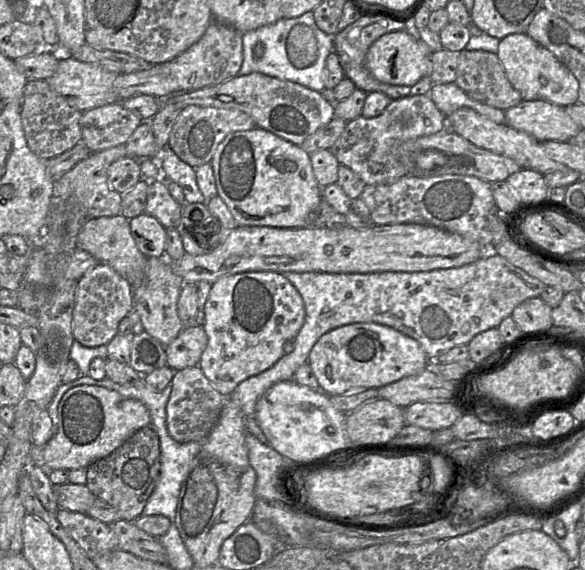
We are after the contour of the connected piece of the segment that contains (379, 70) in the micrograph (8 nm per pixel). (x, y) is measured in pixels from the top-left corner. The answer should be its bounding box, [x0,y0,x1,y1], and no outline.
[365,30,433,87]

